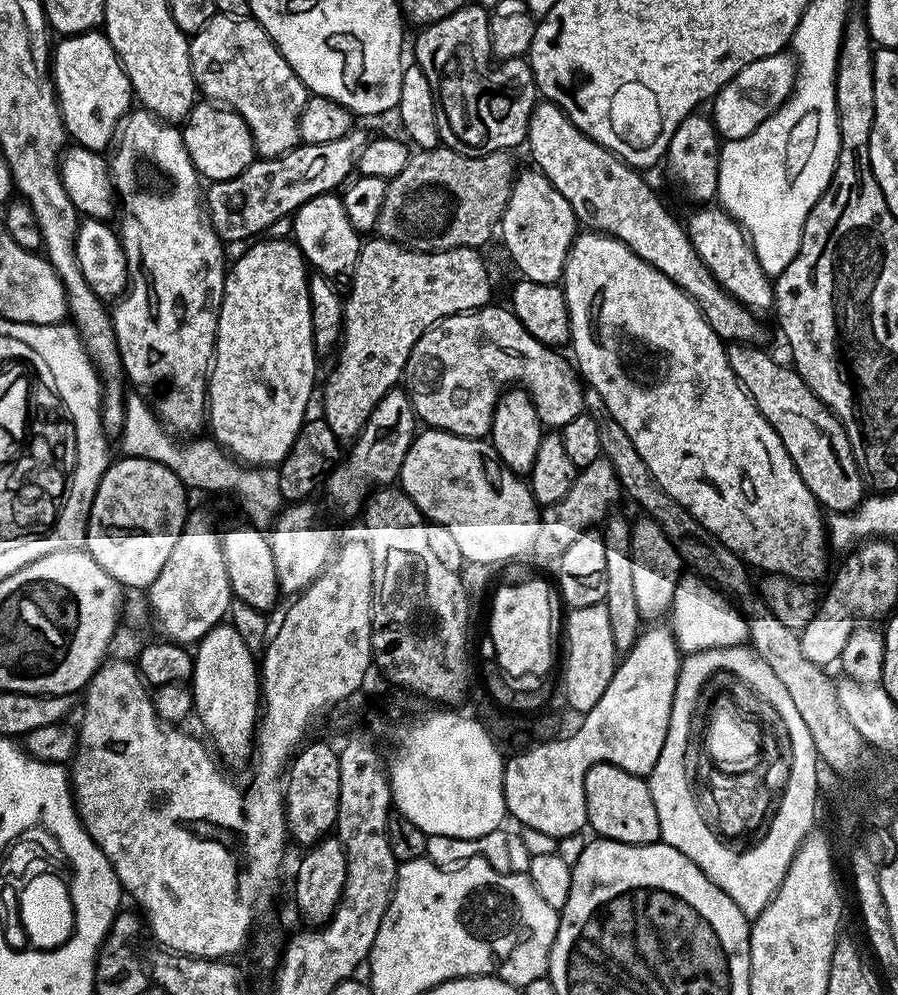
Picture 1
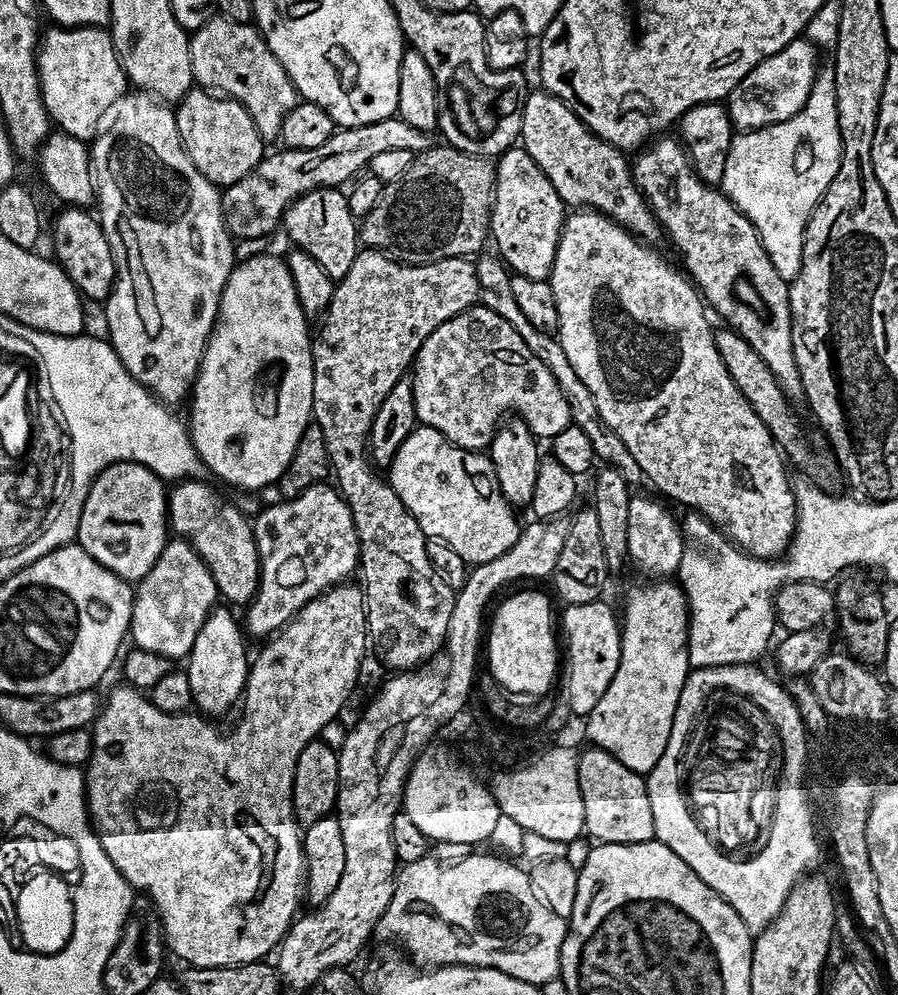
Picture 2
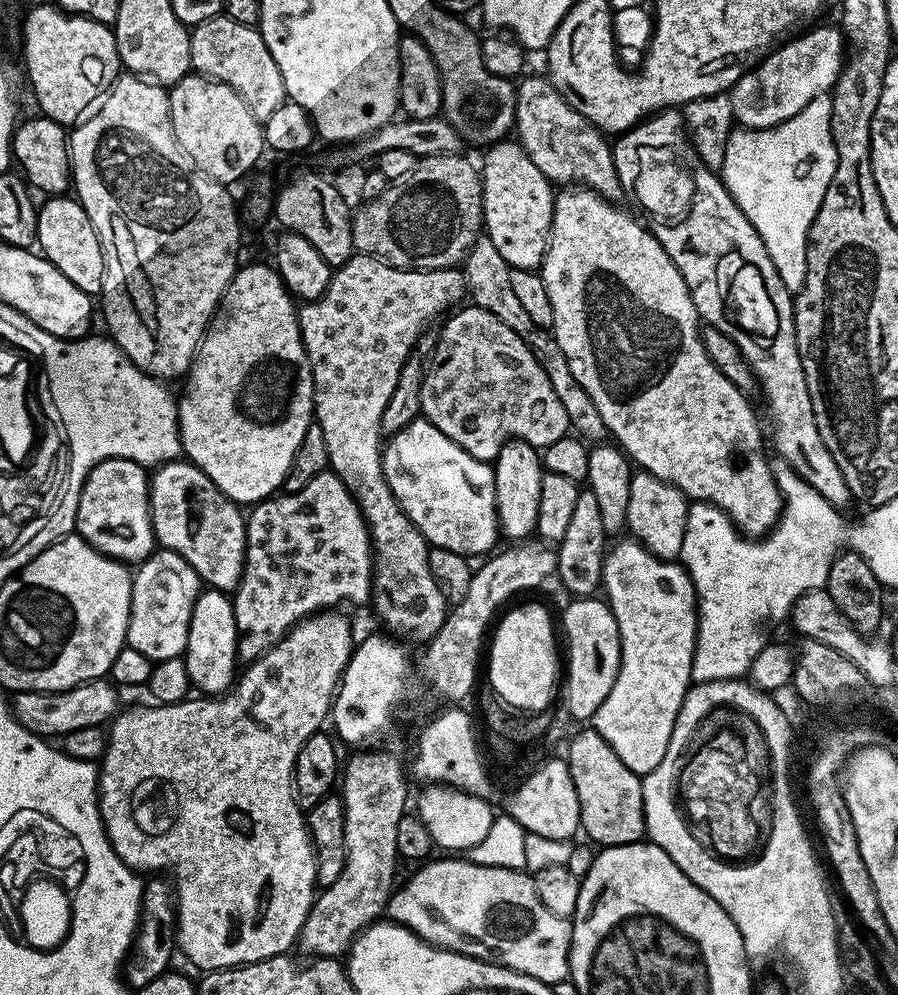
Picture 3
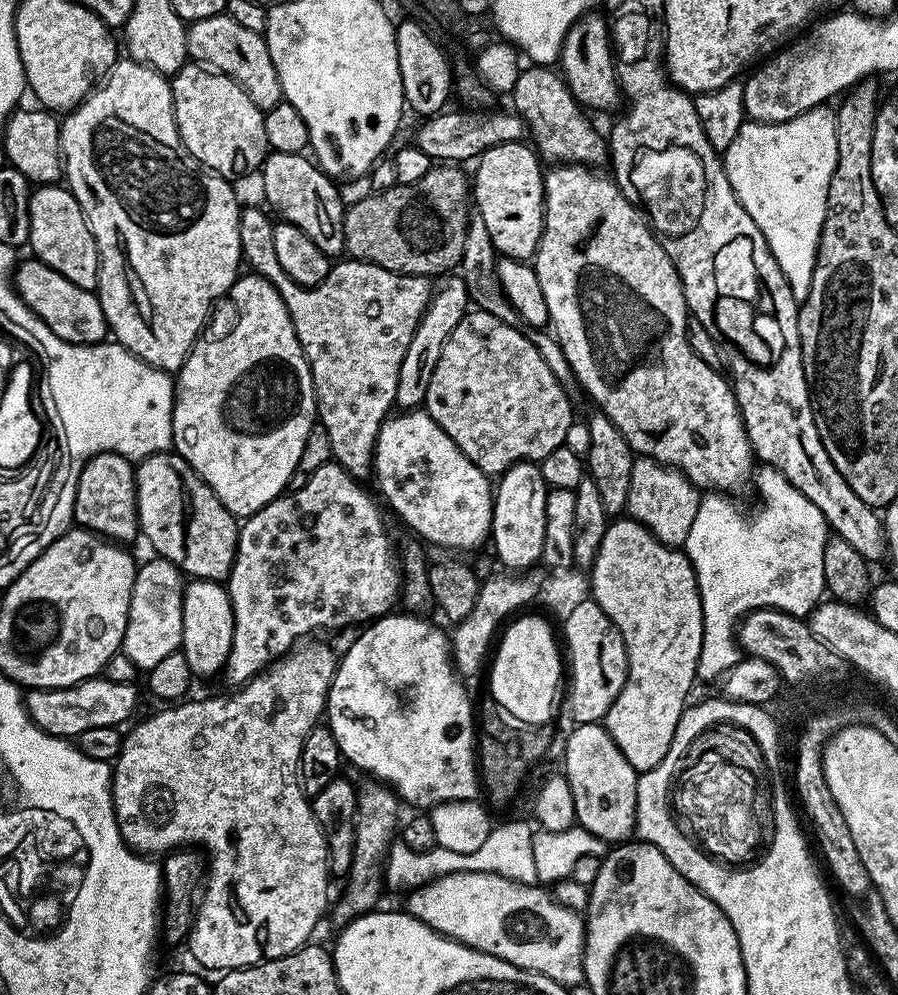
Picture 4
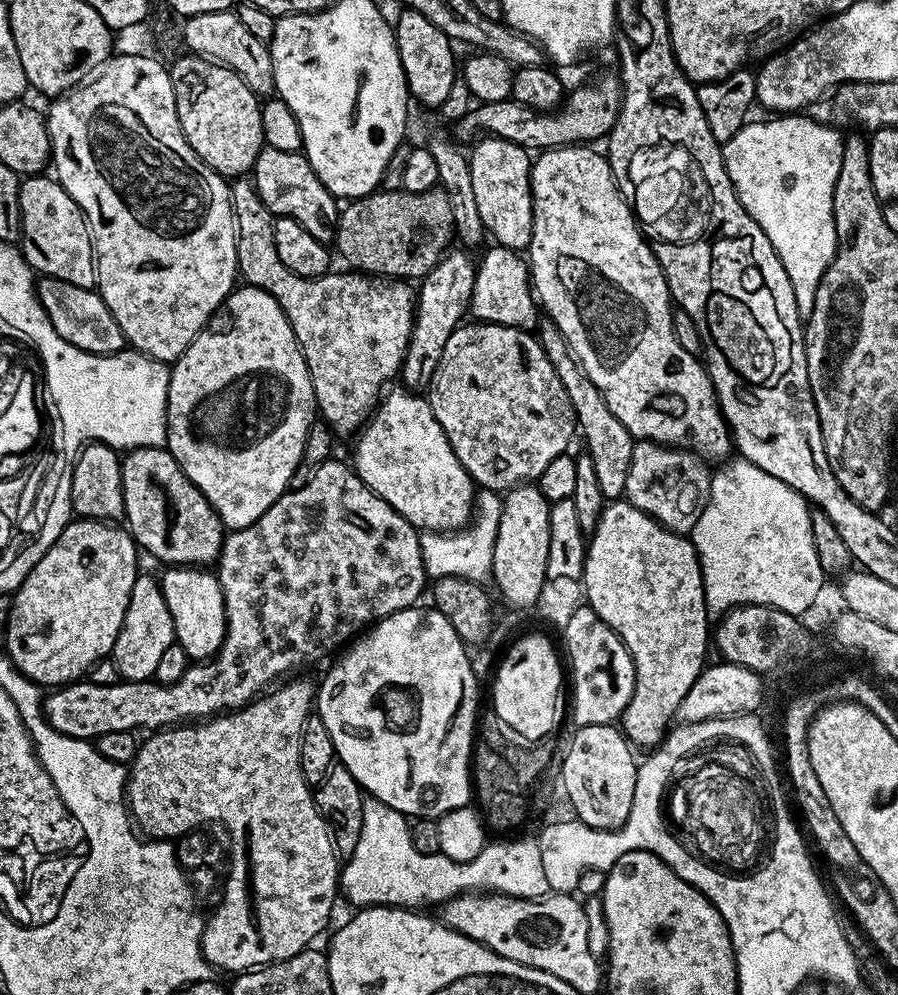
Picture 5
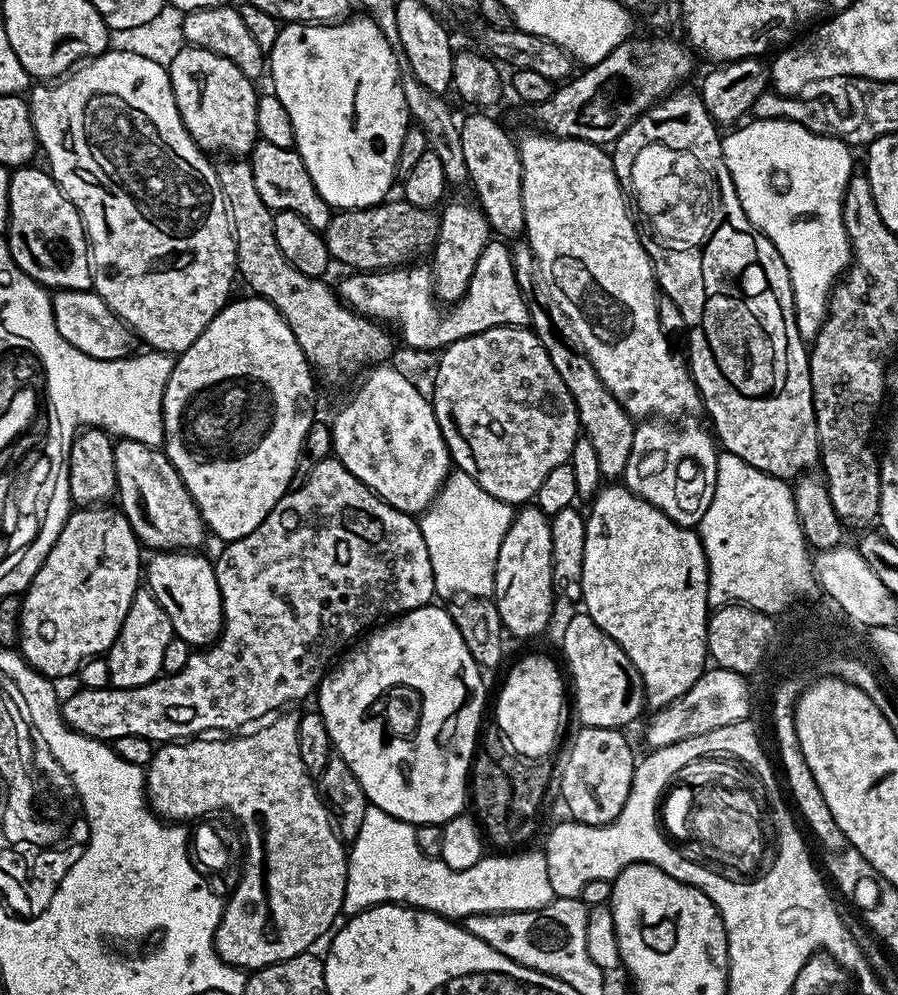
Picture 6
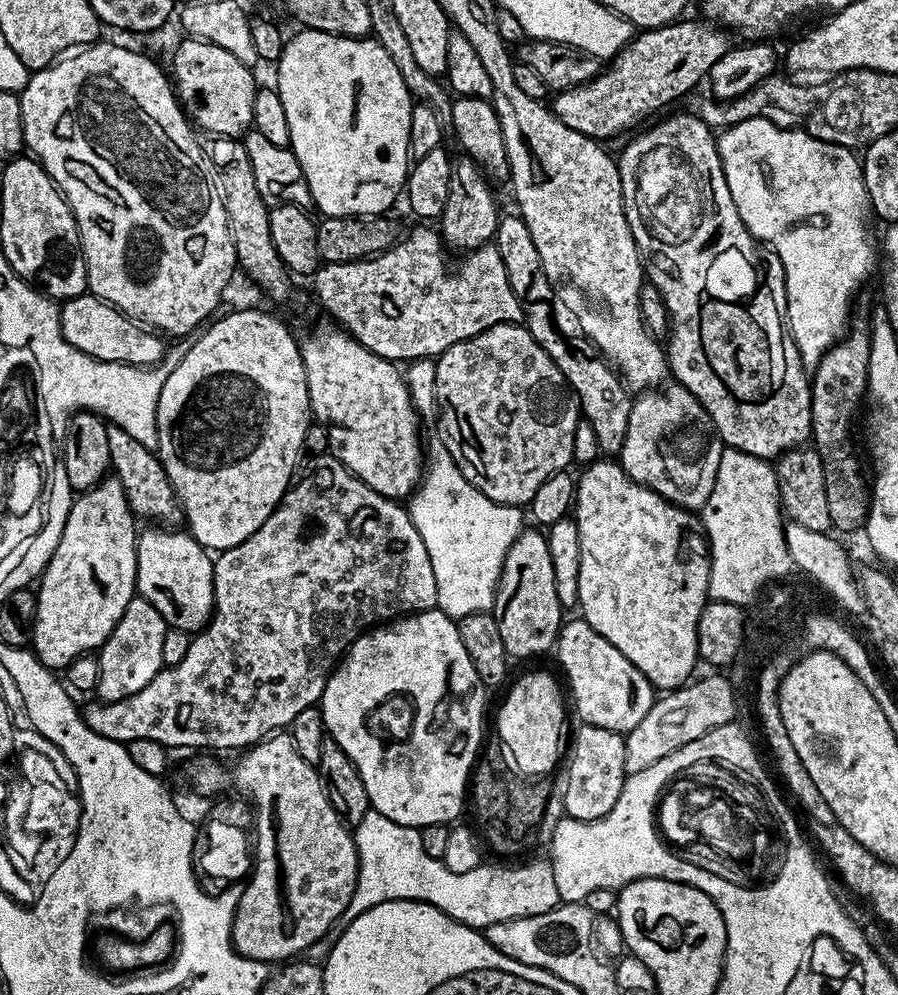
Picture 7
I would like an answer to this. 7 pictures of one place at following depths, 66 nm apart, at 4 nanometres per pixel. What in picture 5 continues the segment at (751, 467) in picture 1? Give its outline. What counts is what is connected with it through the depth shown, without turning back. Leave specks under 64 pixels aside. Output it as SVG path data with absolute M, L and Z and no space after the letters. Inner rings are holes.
M550 148L532 160L532 237L526 259L539 307L548 311L547 319L564 335L586 378L598 386L606 406L630 430L633 440L680 446L689 436L701 460L727 461L734 452L732 434L720 412L708 369L697 356L678 346L672 321L674 301L662 266L644 239L625 193L616 185L607 155L599 156L592 148Z

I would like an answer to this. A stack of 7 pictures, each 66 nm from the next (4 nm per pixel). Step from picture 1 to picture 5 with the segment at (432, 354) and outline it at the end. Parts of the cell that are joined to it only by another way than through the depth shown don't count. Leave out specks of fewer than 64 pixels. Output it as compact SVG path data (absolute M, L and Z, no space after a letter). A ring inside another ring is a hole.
M465 322L456 328L454 334L450 334L450 342L446 342L446 350L442 350L442 358L434 370L434 378L428 383L426 399L430 410L434 410L434 418L438 418L438 426L442 426L458 462L462 462L462 466L472 475L473 481L481 489L491 490L497 494L514 488L517 484L539 481L542 470L546 470L546 466L550 466L550 462L554 462L554 458L565 455L569 451L568 443L572 440L572 432L577 431L576 415L572 409L570 398L566 394L566 386L562 386L550 358L546 358L544 347L541 346L539 339L531 331L511 328L505 324Z

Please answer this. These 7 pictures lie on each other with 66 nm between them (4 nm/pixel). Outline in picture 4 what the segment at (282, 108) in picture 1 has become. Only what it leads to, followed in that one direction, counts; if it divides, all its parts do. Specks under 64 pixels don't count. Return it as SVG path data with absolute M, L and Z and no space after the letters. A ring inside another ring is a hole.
M227 14L191 21L187 25L186 31L188 34L188 54L193 61L203 62L215 71L225 72L231 80L236 80L244 87L246 94L250 94L254 106L258 106L262 110L273 108L275 104L281 103L282 93L278 82L278 74L274 70L274 62L270 58L268 43L264 41L261 33L246 30L246 26L238 26L238 22L234 22L234 18L230 18Z

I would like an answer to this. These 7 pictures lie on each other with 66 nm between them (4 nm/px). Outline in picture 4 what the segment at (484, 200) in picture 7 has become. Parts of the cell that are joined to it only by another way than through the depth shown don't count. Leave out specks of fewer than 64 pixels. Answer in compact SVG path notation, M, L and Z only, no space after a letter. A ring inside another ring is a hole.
M448 274L435 285L430 302L414 330L414 338L410 338L410 346L406 350L406 358L402 358L402 370L398 370L398 390L395 407L400 410L416 410L426 398L426 390L430 390L430 374L434 374L434 366L438 366L438 358L442 358L442 346L446 346L446 338L462 322L462 318L470 311L468 291L464 278L459 274Z

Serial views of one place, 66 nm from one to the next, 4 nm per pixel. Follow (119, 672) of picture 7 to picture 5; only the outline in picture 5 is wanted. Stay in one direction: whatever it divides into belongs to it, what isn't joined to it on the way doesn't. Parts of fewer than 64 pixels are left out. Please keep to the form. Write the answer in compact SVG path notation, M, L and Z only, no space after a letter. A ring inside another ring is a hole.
M144 574L137 575L134 586L130 590L130 602L126 606L122 630L118 630L118 638L110 653L110 658L116 663L116 669L120 671L121 677L125 681L152 680L156 674L158 661L161 660L163 652L166 651L166 646L170 646L175 638L174 622L170 618L170 610L166 604L164 591L160 589L159 579L155 575L153 577L144 576Z

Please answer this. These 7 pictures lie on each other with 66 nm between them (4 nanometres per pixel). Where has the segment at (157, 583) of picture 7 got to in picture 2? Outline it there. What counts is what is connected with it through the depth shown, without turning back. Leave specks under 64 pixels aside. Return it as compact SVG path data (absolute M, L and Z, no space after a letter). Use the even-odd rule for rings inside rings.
M217 606L209 612L206 620L202 622L202 628L198 630L198 638L194 638L192 651L186 657L186 671L190 678L195 707L212 718L220 718L216 716L241 703L250 667L250 652L248 656L247 650L244 649L245 633L237 617L235 620L227 612L229 609L223 607Z

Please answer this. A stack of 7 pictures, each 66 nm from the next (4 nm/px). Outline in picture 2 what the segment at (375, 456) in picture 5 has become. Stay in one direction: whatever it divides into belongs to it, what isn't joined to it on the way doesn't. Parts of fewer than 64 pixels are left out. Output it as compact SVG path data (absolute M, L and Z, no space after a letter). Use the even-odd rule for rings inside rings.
M416 427L398 448L386 476L425 537L442 538L469 566L506 554L520 536L522 524L516 521L513 505L500 489L491 455L459 448L438 430Z

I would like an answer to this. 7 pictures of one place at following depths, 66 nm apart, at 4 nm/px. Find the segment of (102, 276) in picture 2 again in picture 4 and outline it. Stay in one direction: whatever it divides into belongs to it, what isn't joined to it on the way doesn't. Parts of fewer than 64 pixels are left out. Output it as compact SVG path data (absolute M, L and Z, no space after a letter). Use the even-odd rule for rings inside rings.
M45 184L37 187L30 195L30 234L28 235L27 247L32 248L31 255L37 260L41 260L46 266L58 270L74 286L92 290L100 282L100 255L96 249L96 239L90 230L88 220L84 212L80 209L80 204L74 198L74 194L68 191L67 187L56 184Z

